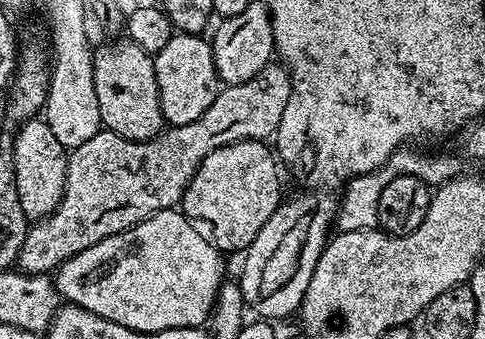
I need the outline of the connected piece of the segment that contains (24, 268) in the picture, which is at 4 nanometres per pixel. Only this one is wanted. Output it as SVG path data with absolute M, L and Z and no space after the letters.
M271 62L262 70L261 73L258 74L258 76L254 76L242 84L224 86L219 93L216 94L214 103L210 104L210 107L206 108L206 112L204 112L198 120L190 121L189 124L167 127L163 132L157 134L153 138L148 138L146 141L126 140L125 137L118 136L117 133L101 129L101 131L92 136L90 140L86 140L86 143L73 147L68 155L66 184L63 186L63 198L59 202L59 206L55 212L49 214L45 218L37 219L29 227L26 241L22 244L22 249L20 249L18 260L16 262L17 269L24 274L51 273L64 263L65 260L77 255L78 252L85 251L86 248L93 247L94 244L100 243L102 240L109 238L112 235L116 235L120 231L126 231L129 228L136 226L142 220L149 218L152 214L158 213L158 211L173 209L176 205L181 203L181 200L184 197L185 188L187 188L190 180L193 178L194 172L197 171L197 168L201 166L202 160L204 160L210 152L214 152L218 148L225 147L226 144L244 141L265 141L270 137L273 137L278 128L278 124L281 123L282 113L285 111L286 103L291 91L292 80L287 69L279 63Z

